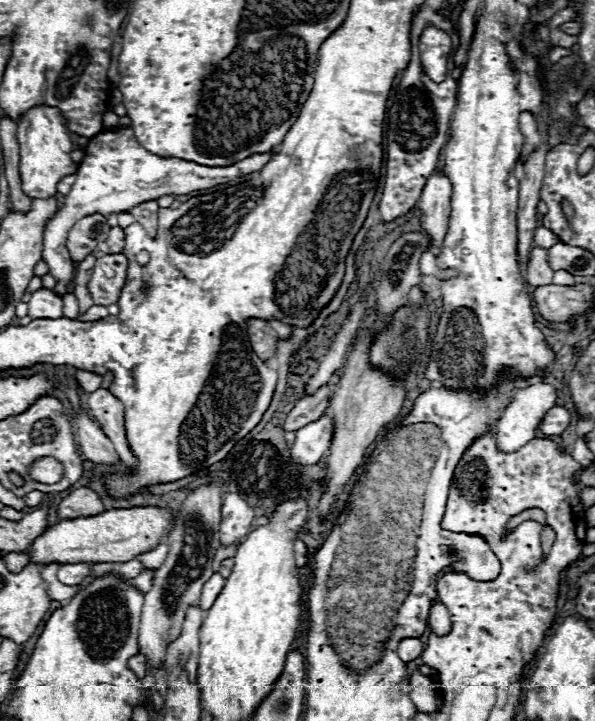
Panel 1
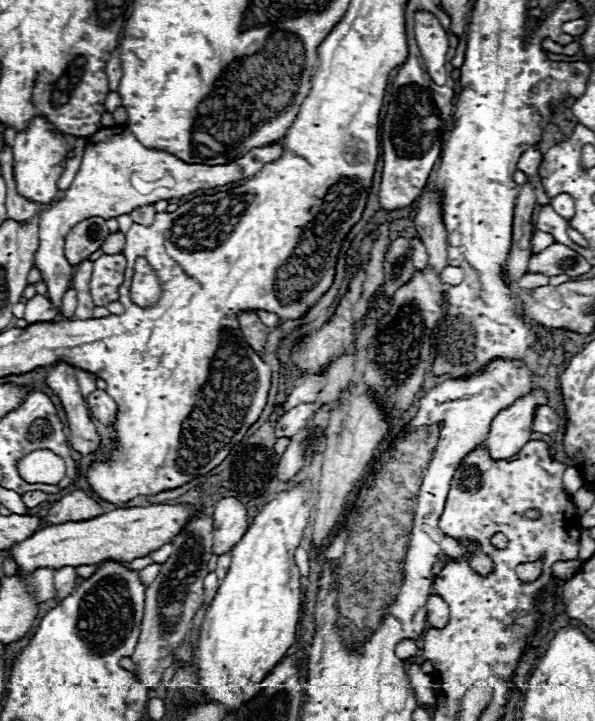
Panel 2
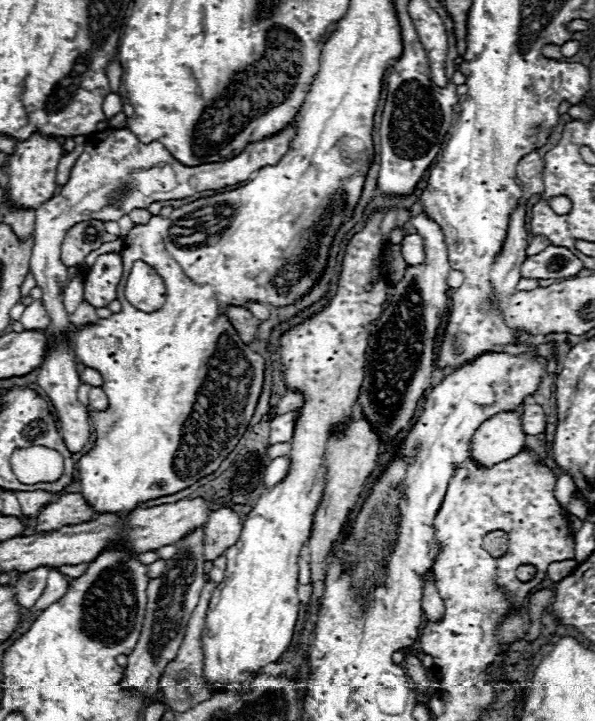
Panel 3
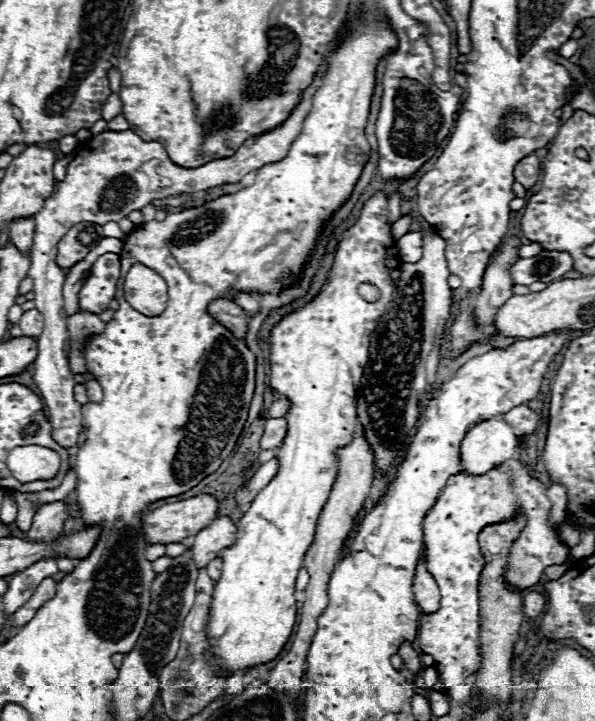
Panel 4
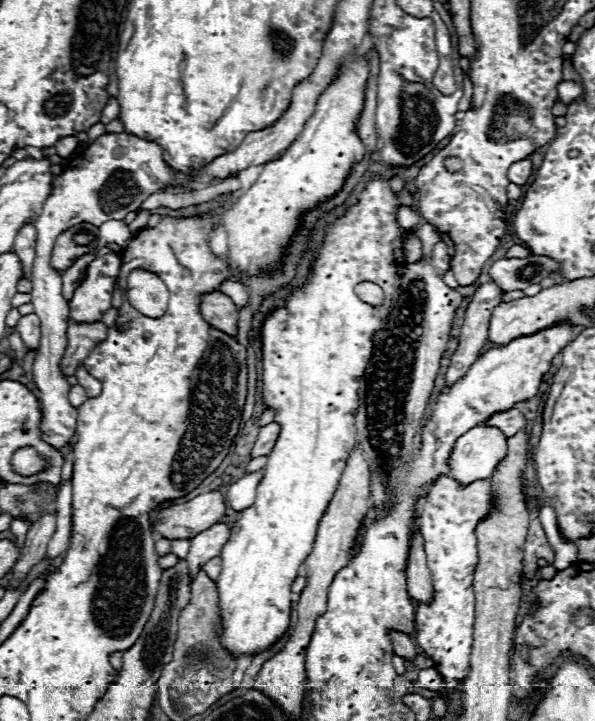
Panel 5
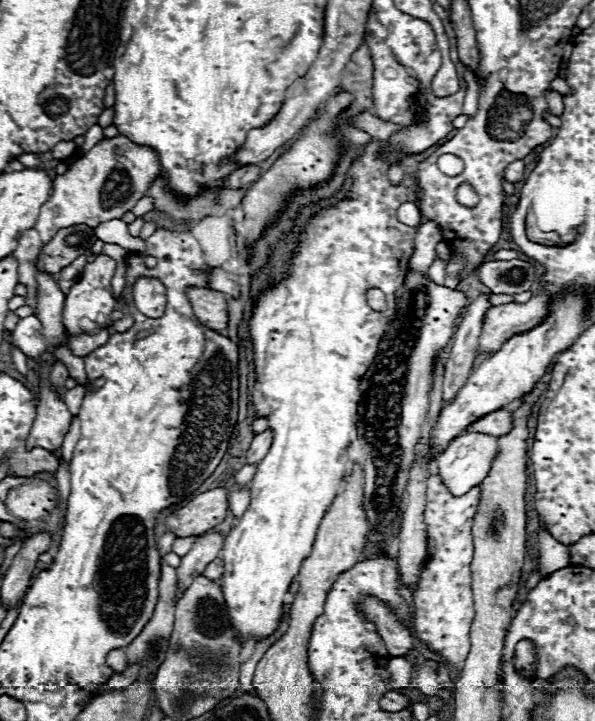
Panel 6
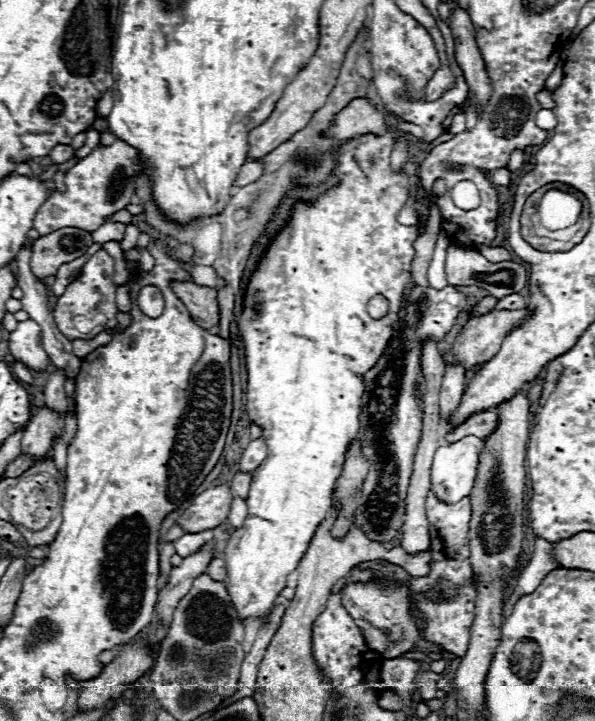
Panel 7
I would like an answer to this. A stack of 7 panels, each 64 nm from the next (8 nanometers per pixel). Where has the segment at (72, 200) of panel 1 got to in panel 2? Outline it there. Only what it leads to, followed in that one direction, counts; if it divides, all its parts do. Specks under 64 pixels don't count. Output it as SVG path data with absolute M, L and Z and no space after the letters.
M126 126L102 128L100 132L88 136L82 164L72 186L64 192L64 196L58 202L52 204L50 210L44 210L40 214L40 246L36 252L34 266L40 268L42 280L48 284L48 298L52 300L52 304L60 306L64 292L72 284L74 266L68 264L66 258L60 258L60 252L64 252L64 238L70 232L70 228L82 222L84 218L102 216L110 220L120 214L128 214L138 206L154 204L158 200L182 198L200 188L216 188L234 180L248 178L256 174L264 164L278 160L282 156L282 148L284 148L284 138L276 144L254 148L246 156L230 164L206 166L206 164L186 164L168 152L144 148Z

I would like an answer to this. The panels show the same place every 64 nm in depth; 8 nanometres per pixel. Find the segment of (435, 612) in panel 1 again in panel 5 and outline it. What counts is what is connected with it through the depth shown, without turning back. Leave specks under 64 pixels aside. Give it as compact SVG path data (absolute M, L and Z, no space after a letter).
M416 528L412 536L412 546L410 546L410 556L408 556L408 592L416 602L430 604L434 600L434 586L432 578L426 566L426 552L424 552L424 540L420 536L420 530Z

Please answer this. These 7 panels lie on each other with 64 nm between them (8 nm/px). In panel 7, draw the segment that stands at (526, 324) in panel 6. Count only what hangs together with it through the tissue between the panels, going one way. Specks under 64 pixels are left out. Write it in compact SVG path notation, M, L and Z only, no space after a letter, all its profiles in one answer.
M528 308L520 310L492 310L468 322L464 334L460 334L452 346L458 360L464 362L466 370L476 364L488 362L498 350L506 334L518 328L530 316Z

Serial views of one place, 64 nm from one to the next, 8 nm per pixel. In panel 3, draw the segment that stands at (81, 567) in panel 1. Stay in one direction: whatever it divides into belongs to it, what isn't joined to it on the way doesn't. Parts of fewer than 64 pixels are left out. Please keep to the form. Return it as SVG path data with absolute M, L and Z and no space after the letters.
M52 570L48 574L48 586L46 586L42 598L30 608L30 612L36 616L40 610L48 608L52 602L56 602L58 598L62 598L66 594L66 590L68 590L68 576L62 574L62 572L58 572L58 570Z

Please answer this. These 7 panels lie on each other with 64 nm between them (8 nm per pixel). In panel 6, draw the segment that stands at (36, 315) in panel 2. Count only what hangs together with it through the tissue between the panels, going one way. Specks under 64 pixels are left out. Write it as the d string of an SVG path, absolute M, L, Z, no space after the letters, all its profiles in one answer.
M32 314L26 318L20 318L18 326L12 330L12 342L28 356L34 360L40 360L44 354L44 342L42 342L42 324L40 320Z

